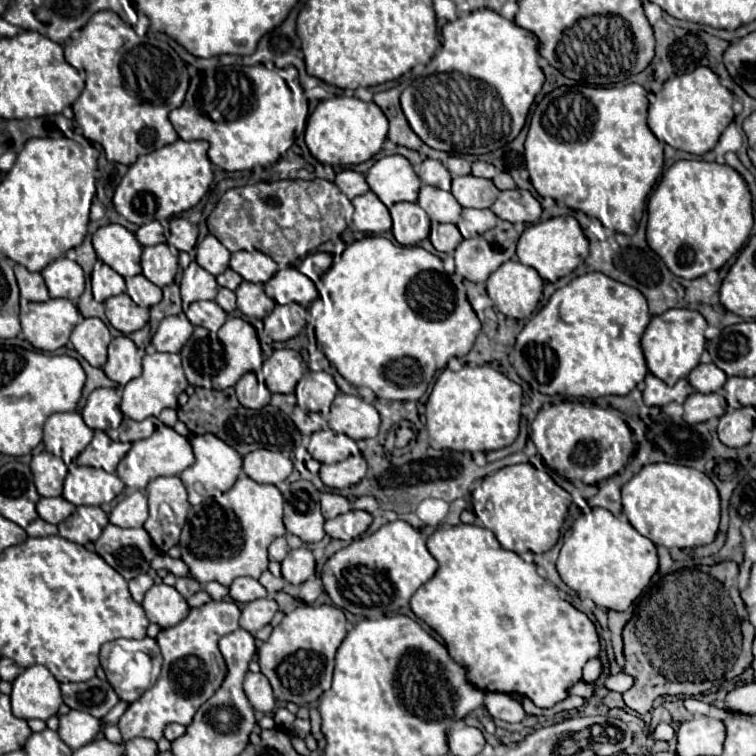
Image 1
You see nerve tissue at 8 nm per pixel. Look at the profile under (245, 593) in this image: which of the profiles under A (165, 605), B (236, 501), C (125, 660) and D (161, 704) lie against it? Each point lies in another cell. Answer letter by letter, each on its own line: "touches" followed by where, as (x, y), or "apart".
A: apart
B: touches (243, 576)
C: apart
D: touches (235, 601)

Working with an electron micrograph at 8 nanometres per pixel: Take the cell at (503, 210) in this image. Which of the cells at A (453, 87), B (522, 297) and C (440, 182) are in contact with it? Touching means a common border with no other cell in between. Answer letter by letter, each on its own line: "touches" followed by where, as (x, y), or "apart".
A: apart
B: apart
C: apart

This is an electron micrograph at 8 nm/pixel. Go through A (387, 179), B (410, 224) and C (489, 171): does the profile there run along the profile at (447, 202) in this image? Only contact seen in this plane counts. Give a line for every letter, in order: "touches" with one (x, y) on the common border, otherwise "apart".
A: touches (418, 193)
B: touches (422, 209)
C: apart

